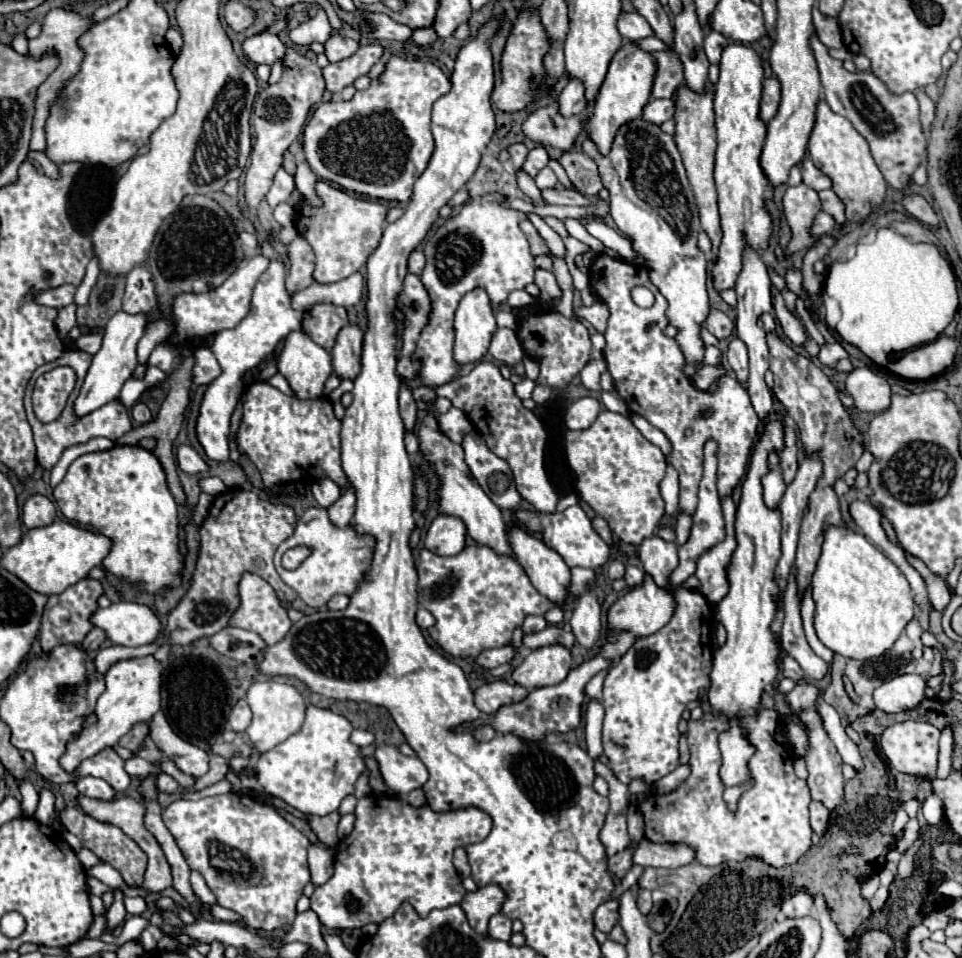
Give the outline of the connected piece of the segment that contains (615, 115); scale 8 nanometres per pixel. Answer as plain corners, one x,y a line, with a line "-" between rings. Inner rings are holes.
629,42
627,46
623,44
617,54
613,56
607,76
603,80
603,86
599,90
599,96
595,100
595,108
589,120
589,130
591,130
591,138
597,144
601,154
607,154
613,142
615,132
619,130
619,126
627,124
629,120
641,116
643,106
649,102
651,98
651,88
653,88
653,74
657,72
657,62
655,58
645,52
641,46
637,46
635,42

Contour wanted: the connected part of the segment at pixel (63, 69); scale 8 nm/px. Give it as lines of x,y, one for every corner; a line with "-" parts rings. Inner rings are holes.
51,10
43,18
43,32
35,38
29,40
29,56
31,58
43,58
45,54
53,54
59,60
59,66
49,74
49,78
37,88
37,98
35,98
35,116
33,116
33,136
31,136
31,150
45,150
45,120
49,116
49,106
57,100
57,94
63,86
65,80
69,80
73,74
77,74
79,64
83,60
83,52
77,48
77,38
93,24
93,18
89,16
79,16
75,12
65,12
65,10

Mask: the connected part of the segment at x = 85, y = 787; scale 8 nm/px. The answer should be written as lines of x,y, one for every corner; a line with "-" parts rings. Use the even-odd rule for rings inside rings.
87,776
87,778
81,778
77,784
77,790
83,794
83,796
89,796
93,800
113,800
117,796
117,792
113,790
113,786
109,786
105,780
101,778
93,778
93,776

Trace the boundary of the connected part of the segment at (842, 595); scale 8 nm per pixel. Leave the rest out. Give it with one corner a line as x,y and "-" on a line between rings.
831,526
825,532
823,552
817,562
811,586
815,600
815,632
833,652
869,660
885,654
915,616
911,586
901,570
883,556
863,534

